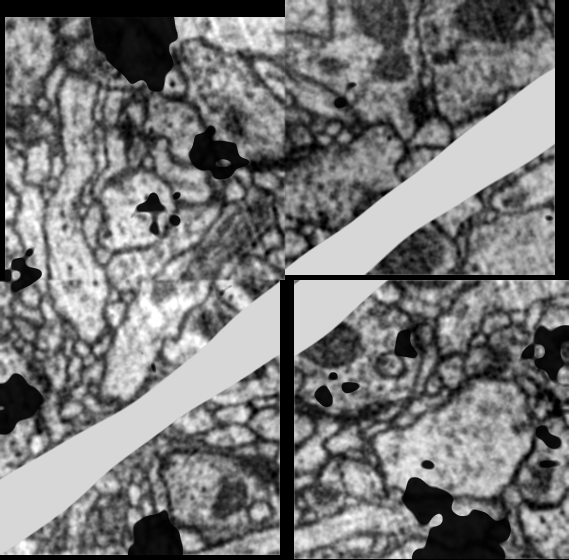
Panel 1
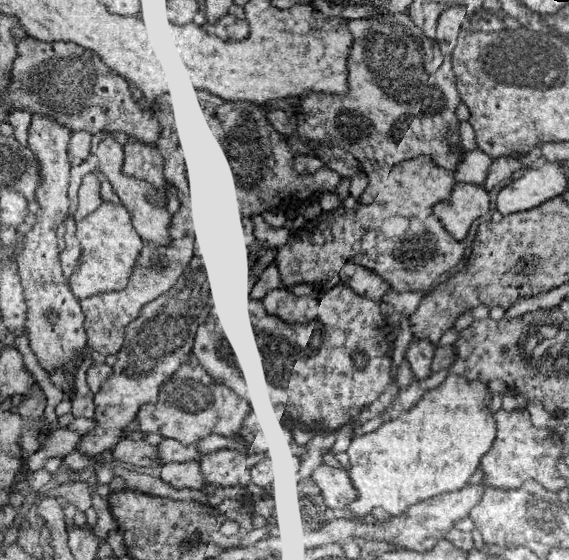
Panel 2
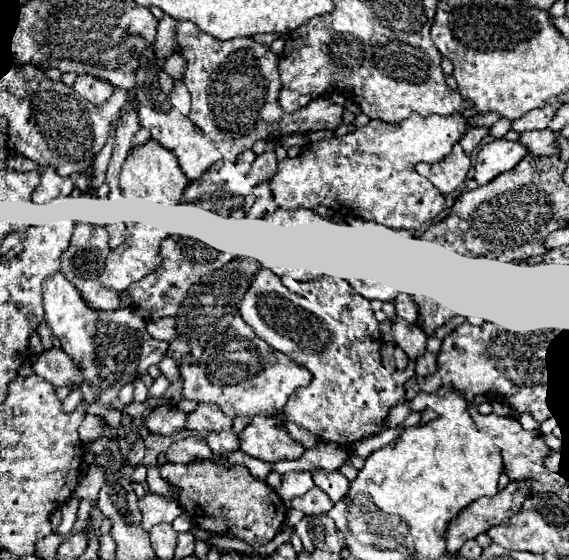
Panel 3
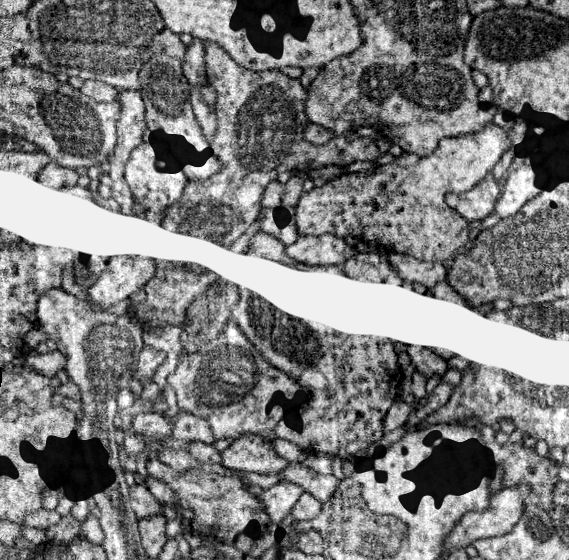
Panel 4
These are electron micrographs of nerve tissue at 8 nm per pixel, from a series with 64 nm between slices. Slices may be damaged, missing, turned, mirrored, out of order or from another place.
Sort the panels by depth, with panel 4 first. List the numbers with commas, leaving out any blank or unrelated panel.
4, 3, 2, 1

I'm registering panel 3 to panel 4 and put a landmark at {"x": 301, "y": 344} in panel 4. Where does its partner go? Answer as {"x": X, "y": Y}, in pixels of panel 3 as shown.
{"x": 307, "y": 327}

